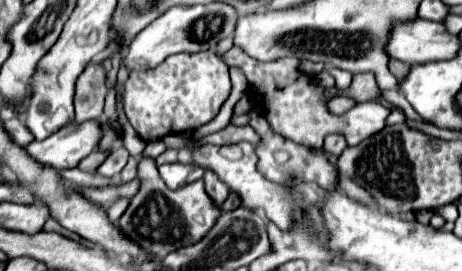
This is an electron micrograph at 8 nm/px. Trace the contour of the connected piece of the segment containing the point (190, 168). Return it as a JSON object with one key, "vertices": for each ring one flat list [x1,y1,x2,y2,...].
{"vertices":[[163,164,159,166,159,174,163,178,163,182,167,184,167,188,171,190,177,190,177,188,183,188,185,184,191,184,195,180,199,180,205,170,199,168,199,166,193,166,193,164]]}

